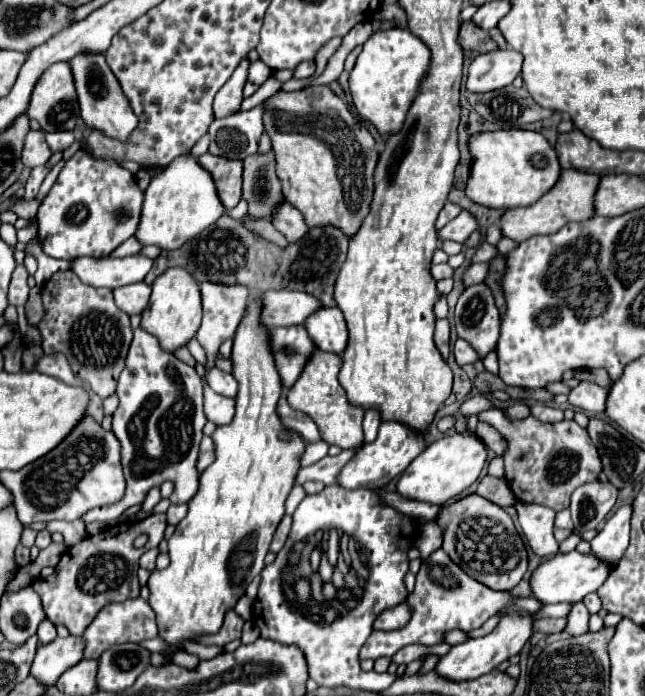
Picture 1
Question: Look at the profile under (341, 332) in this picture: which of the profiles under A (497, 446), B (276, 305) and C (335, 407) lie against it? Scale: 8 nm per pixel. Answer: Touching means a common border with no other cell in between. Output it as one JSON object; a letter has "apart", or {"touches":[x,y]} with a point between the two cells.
{"A":"apart","B":{"touches":[312,314]},"C":{"touches":[327,351]}}

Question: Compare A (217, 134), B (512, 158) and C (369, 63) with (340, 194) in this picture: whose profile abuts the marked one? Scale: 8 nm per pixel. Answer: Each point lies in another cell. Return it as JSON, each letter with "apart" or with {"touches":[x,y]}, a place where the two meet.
{"A":{"touches":[261,118]},"B":"apart","C":{"touches":[360,118]}}

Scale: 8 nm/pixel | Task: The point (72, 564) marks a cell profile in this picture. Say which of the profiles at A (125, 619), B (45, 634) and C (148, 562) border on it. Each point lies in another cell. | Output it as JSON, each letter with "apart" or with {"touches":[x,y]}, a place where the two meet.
{"A":{"touches":[103,607]},"B":{"touches":[51,622]},"C":{"touches":[144,552]}}

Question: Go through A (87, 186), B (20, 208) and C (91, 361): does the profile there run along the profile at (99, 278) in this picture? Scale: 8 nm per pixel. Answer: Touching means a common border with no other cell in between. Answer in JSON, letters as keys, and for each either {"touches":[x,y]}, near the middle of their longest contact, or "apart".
{"A":{"touches":[92,257]},"B":"apart","C":{"touches":[88,283]}}

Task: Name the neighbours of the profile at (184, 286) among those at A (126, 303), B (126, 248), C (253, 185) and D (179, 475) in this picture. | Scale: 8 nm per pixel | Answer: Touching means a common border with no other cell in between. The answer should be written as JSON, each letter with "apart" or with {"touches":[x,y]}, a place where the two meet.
{"A":{"touches":[148,300]},"B":"apart","C":"apart","D":{"touches":[157,338]}}

